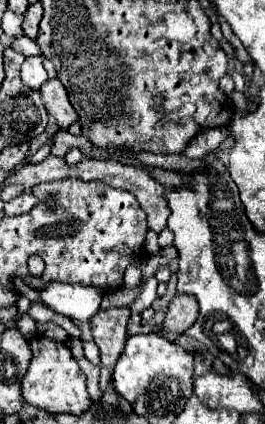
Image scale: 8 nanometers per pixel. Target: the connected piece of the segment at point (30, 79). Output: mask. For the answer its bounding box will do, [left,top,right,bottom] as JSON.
[21,56,47,90]

